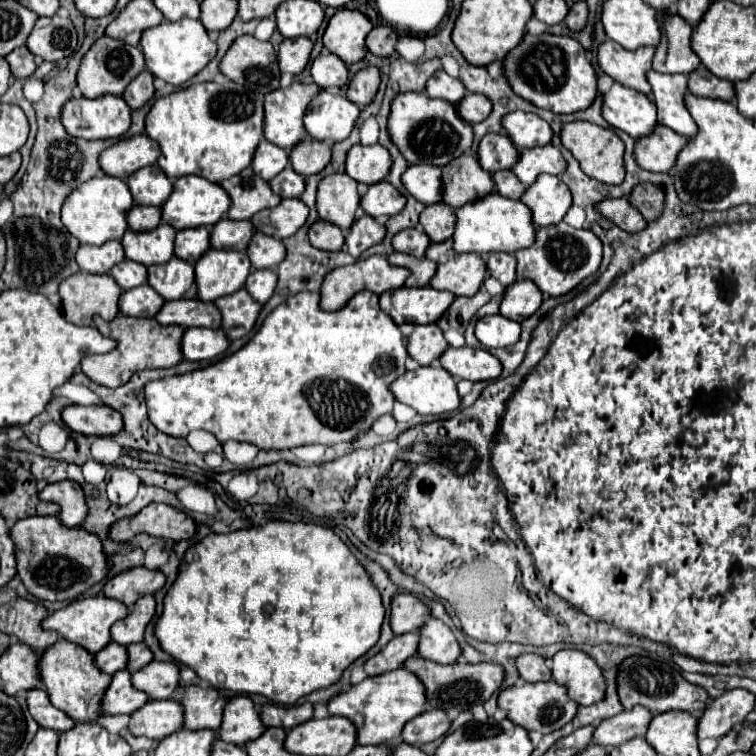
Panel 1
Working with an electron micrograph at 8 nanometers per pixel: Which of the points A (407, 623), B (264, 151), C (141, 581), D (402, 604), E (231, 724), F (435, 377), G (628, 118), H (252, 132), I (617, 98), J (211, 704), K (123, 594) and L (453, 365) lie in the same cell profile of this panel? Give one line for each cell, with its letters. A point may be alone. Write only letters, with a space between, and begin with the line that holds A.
A D
B
C K
E
F
G I
H
J
L

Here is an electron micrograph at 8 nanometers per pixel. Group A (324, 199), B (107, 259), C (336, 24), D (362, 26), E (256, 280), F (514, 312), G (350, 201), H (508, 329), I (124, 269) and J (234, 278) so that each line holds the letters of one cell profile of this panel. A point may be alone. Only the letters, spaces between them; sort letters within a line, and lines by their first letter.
A G
B
C D
E
F
H
I
J

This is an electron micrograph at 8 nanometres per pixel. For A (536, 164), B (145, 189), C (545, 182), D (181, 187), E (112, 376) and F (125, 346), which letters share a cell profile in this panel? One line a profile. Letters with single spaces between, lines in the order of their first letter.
A
B
C
D
E F

